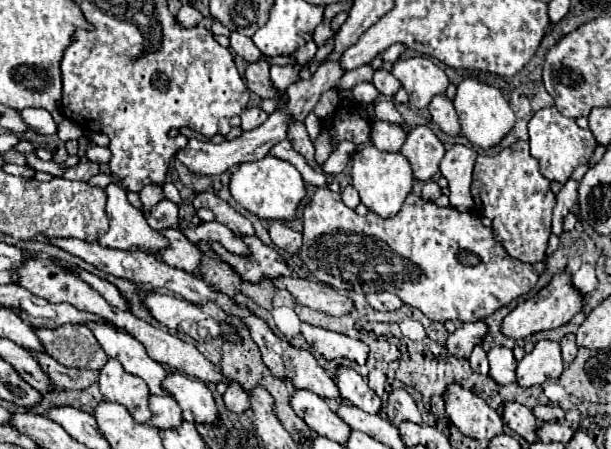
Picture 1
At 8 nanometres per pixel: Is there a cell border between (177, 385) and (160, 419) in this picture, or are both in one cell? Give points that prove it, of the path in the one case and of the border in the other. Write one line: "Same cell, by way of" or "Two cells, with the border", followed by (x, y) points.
Two cells, with the border (171, 395), (172, 397), (174, 397), (174, 399), (176, 399), (178, 405), (182, 408), (183, 420)

